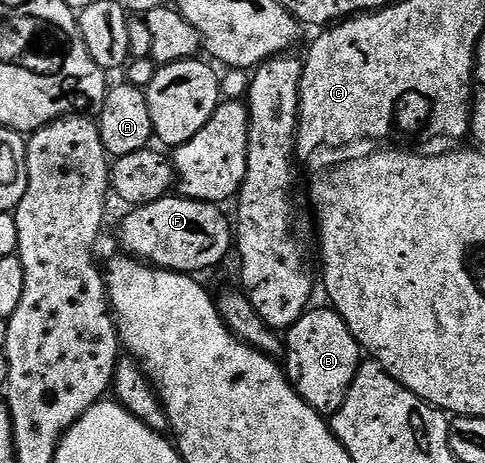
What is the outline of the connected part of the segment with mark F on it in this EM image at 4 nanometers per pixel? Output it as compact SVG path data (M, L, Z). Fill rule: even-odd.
M169 195L149 205L135 206L120 225L120 245L125 254L131 255L157 269L169 269L175 273L200 275L203 269L212 269L227 253L234 249L234 225L223 213L219 204L195 201L189 197Z

